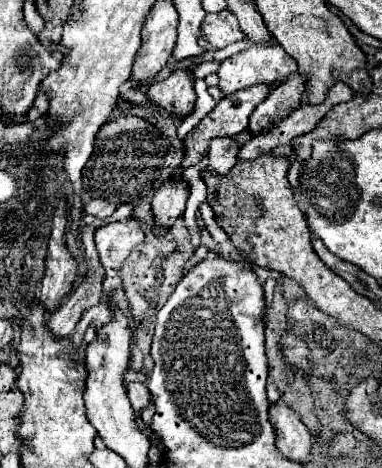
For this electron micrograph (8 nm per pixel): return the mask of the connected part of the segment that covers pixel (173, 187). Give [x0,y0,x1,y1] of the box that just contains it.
[152,178,190,234]

